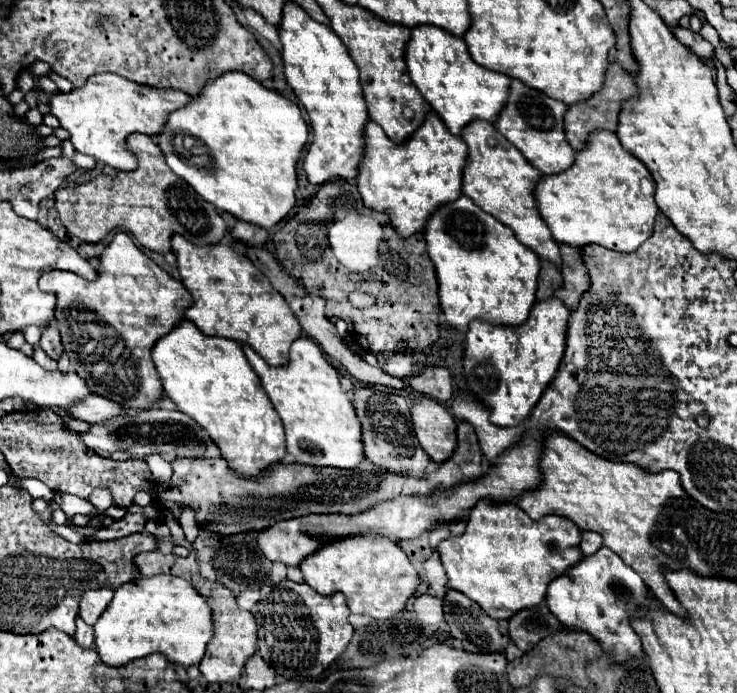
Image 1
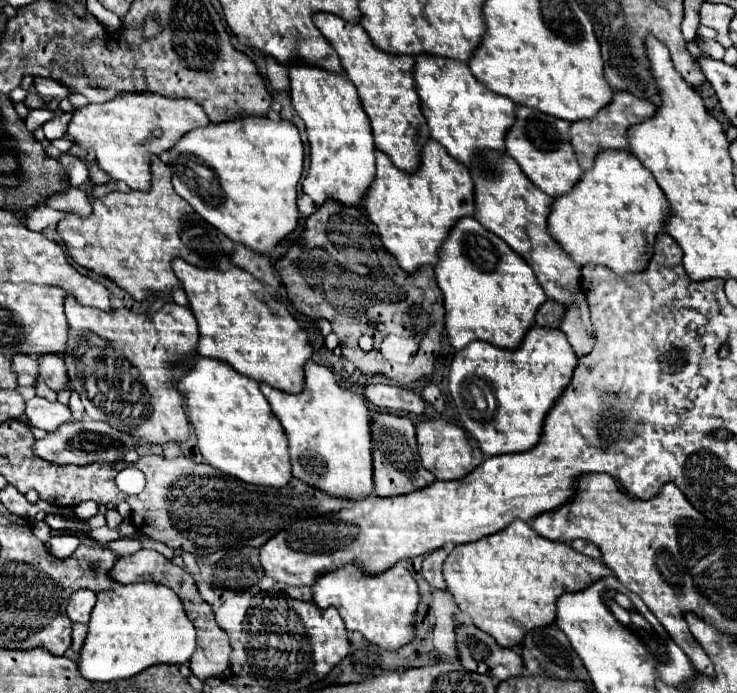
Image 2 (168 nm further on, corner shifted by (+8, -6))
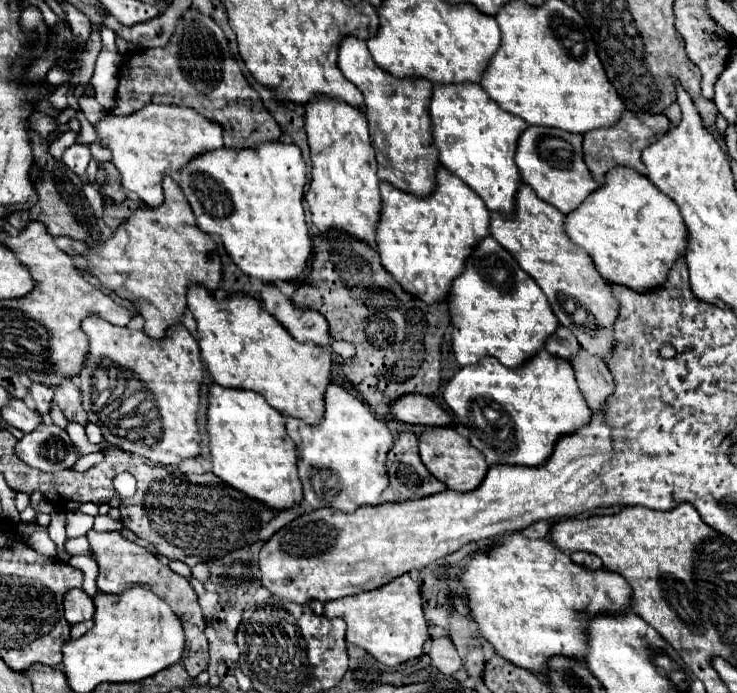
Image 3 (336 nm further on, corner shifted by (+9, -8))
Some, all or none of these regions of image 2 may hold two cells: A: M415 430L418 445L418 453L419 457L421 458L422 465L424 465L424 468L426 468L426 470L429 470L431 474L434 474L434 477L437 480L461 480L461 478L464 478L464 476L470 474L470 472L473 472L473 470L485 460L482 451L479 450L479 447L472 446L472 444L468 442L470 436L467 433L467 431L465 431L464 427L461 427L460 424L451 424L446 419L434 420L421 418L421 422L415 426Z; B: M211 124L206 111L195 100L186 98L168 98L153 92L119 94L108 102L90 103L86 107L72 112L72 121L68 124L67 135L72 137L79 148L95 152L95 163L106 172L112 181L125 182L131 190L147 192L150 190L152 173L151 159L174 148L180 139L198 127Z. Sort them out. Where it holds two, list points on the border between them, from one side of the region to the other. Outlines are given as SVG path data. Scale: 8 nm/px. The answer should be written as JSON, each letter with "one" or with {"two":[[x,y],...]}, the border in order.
{"A":"one","B":"one"}

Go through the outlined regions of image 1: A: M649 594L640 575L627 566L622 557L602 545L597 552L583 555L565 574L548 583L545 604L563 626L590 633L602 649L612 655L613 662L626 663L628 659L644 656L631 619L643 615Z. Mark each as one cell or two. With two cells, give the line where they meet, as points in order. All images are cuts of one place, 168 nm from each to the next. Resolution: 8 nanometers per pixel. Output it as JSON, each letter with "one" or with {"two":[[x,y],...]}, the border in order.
{"A":"one"}

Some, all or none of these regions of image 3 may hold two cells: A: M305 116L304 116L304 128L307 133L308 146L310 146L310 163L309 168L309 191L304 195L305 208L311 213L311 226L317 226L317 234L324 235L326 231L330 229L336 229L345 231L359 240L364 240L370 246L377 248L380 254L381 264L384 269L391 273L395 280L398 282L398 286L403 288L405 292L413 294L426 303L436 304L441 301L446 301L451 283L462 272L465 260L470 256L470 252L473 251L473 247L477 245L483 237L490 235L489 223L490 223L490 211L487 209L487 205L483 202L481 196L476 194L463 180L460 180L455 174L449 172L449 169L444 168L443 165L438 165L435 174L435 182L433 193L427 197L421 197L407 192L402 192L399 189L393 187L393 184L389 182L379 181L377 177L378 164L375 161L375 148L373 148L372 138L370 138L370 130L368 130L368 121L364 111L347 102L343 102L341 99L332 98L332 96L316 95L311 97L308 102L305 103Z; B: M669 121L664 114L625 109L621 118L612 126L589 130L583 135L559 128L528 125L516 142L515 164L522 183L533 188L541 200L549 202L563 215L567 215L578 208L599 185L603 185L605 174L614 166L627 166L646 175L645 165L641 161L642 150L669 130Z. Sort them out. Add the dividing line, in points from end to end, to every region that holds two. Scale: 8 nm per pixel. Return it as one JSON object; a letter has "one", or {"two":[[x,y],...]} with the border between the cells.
{"A":{"two":[[380,181],[380,211],[374,228],[376,246]]},"B":{"two":[[583,135],[581,140],[582,159],[589,174],[599,184]]}}

